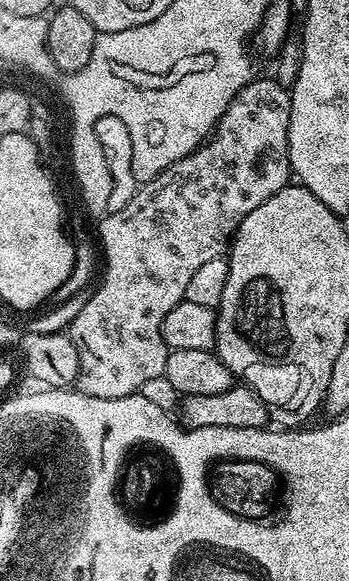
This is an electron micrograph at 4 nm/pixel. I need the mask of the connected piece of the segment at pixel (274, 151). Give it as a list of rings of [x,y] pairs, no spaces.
[[[271,76],[264,77],[261,81],[259,79],[249,81],[246,87],[242,87],[242,91],[238,91],[238,95],[234,95],[234,99],[226,107],[220,121],[217,122],[214,132],[200,148],[195,149],[190,155],[178,159],[178,163],[166,167],[166,171],[154,175],[154,179],[143,182],[137,188],[140,190],[121,209],[114,210],[115,208],[113,208],[99,218],[99,221],[101,220],[100,245],[104,248],[104,282],[97,289],[95,287],[91,290],[89,302],[86,303],[82,311],[78,312],[77,317],[70,324],[70,336],[75,341],[76,350],[80,356],[79,392],[91,397],[101,397],[102,399],[130,397],[139,394],[142,383],[147,383],[149,379],[158,379],[164,376],[164,368],[170,350],[167,343],[162,339],[162,331],[160,330],[162,319],[166,319],[166,315],[170,315],[170,311],[174,311],[176,304],[184,300],[186,283],[190,283],[190,279],[197,273],[198,267],[202,267],[202,263],[206,263],[206,259],[225,256],[232,238],[236,236],[236,228],[240,226],[242,219],[246,219],[246,215],[250,215],[250,211],[254,211],[254,207],[262,207],[262,203],[266,203],[266,199],[270,199],[270,195],[274,195],[279,189],[289,184],[288,128],[290,127],[291,102],[291,92]]]

